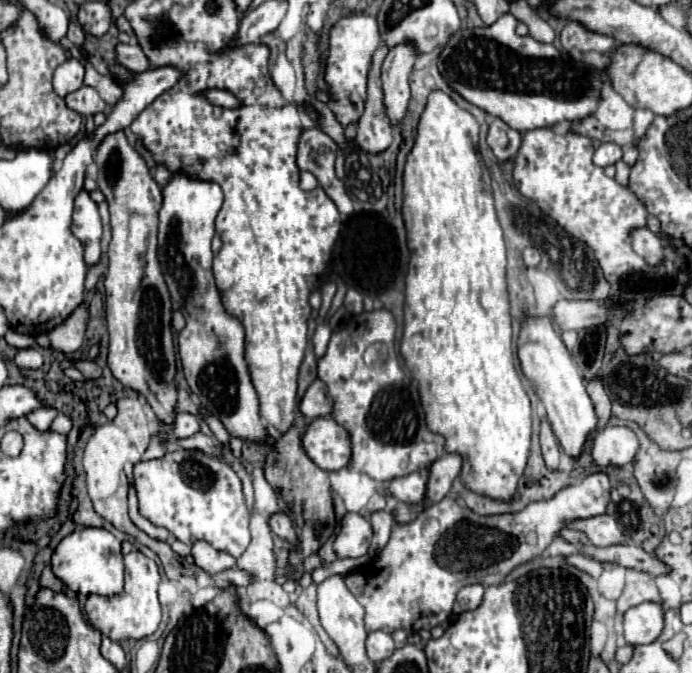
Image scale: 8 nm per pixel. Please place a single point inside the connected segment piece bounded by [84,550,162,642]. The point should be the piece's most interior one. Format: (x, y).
(134, 614)

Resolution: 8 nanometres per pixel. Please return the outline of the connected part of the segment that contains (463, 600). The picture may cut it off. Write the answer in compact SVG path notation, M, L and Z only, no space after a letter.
M480 584L464 586L464 588L458 592L458 596L456 596L454 614L460 614L460 612L466 612L466 610L478 608L480 602L482 602L482 596L484 596L484 586L480 586Z

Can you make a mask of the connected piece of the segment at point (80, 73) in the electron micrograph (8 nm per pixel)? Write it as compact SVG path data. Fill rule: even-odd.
M70 58L56 68L54 90L58 96L64 98L66 94L82 88L82 80L84 80L84 66L76 58Z

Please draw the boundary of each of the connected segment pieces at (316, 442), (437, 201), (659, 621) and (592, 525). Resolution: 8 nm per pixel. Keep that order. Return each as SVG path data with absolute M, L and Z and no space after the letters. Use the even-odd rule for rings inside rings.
M316 418L308 424L302 446L306 454L326 472L346 468L350 462L350 436L334 418Z
M440 90L428 96L416 144L404 168L404 206L410 266L406 276L404 336L400 354L418 380L430 432L444 436L446 452L462 456L460 482L490 500L510 502L524 474L532 440L530 400L514 368L510 304L506 292L506 248L494 212L490 174L478 152L478 122Z
M642 602L624 614L624 638L628 644L652 644L664 630L664 608L658 602Z
M600 514L590 520L574 520L570 528L582 530L594 546L614 546L630 542L630 538L620 530L618 522L608 514Z

